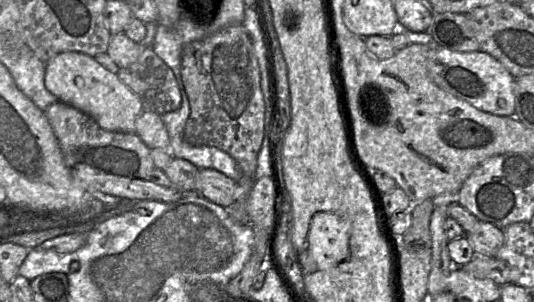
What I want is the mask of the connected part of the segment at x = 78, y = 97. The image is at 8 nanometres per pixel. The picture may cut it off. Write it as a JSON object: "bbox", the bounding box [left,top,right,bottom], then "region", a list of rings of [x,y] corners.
{"bbox":[44,52,144,133],"region":[[[64,52],[45,64],[44,84],[60,102],[68,104],[93,118],[97,124],[114,132],[135,133],[136,119],[144,110],[139,96],[102,67],[93,57],[80,52]]]}

